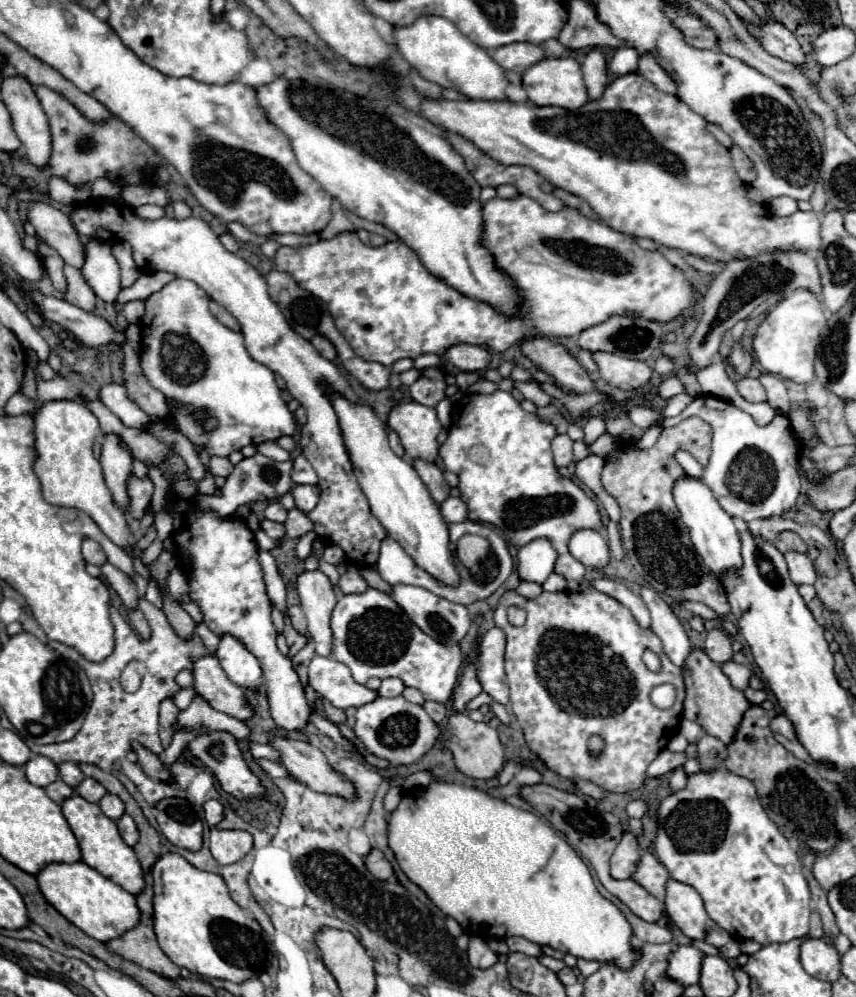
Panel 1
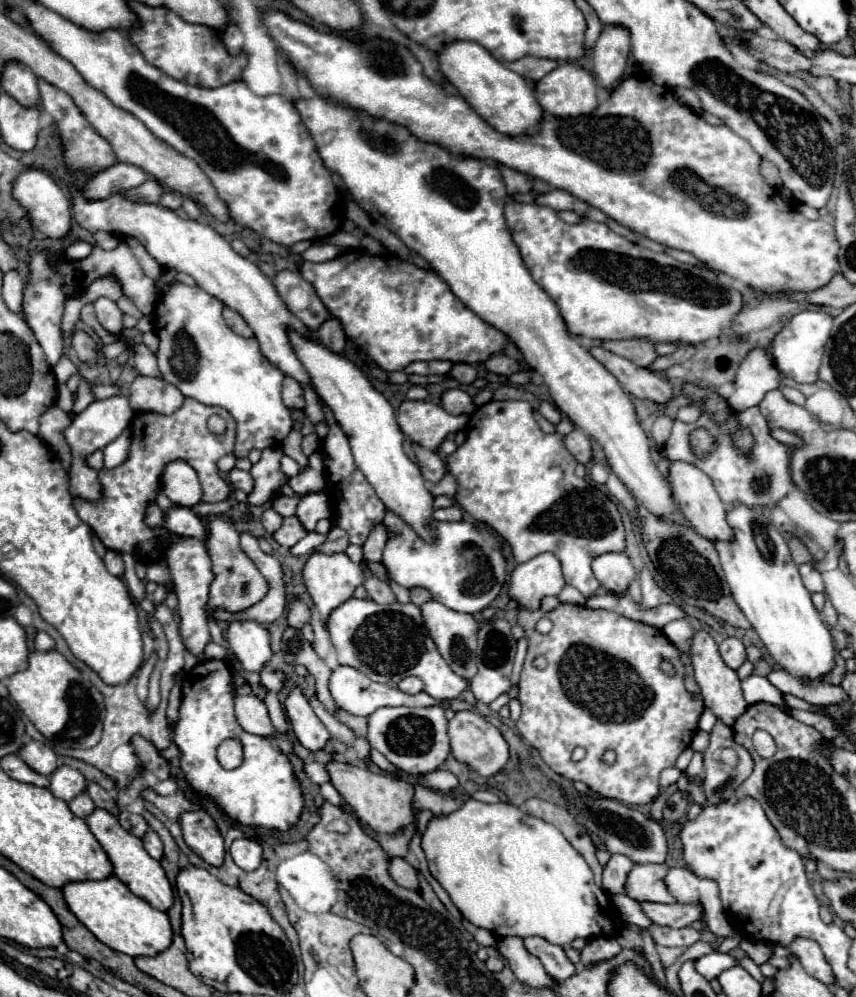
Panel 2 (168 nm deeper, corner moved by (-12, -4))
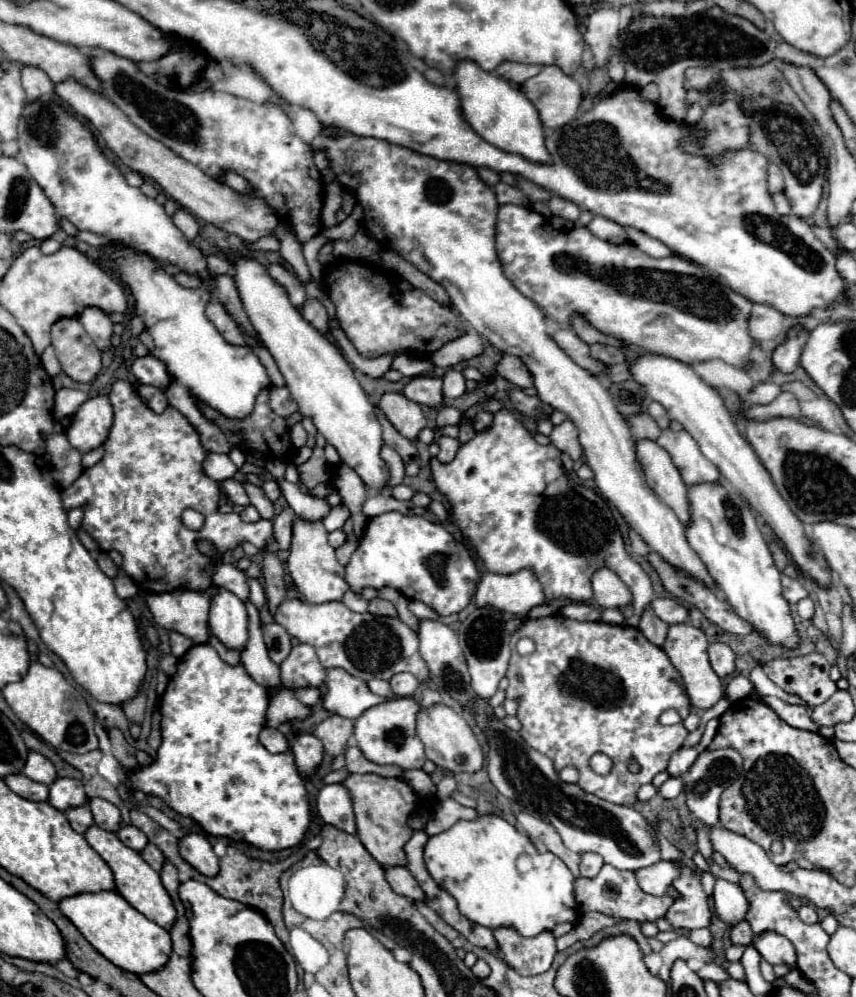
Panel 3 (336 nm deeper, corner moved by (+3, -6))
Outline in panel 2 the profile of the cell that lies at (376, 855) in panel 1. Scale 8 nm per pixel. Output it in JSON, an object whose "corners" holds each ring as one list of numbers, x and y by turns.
{"corners":[[392,858,388,870,396,884,400,884,402,888,408,888,408,890,418,890,418,874,404,858]]}

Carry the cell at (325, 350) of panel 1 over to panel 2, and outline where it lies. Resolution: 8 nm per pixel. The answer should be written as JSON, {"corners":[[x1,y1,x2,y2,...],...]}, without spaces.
{"corners":[[328,318,320,328,318,328,318,338,328,346,332,352,342,352,346,346,346,336,344,330,340,328,340,320]]}

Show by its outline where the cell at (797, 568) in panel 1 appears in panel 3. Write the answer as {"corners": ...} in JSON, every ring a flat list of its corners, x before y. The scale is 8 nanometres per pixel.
{"corners":[[783,576,783,594,791,606,797,604,801,598,807,598,807,590,801,586,801,582,793,580,789,576]]}

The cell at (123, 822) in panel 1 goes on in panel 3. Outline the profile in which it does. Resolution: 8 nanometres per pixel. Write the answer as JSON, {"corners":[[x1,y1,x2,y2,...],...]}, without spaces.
{"corners":[[151,842,139,852,141,854,141,858,153,868,153,870,161,870,161,866,163,866,163,860,165,860,165,856,161,854,161,850,157,850,157,846,153,846]]}

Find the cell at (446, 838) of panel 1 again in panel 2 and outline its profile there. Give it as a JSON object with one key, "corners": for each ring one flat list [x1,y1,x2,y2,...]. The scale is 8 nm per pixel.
{"corners":[[466,800,450,816,432,818,422,834,422,848,428,860,430,874,450,894,454,906,472,924,490,930,496,938,504,936,540,936,552,944,566,946,574,938,590,938,614,934,614,908,610,908,610,896,594,884,594,876,586,860,572,848,552,824,524,814,514,804,484,804,478,800]]}

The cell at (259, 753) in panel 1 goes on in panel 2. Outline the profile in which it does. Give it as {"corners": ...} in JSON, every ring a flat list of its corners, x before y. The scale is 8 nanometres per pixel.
{"corners":[[314,762,314,764,306,764,304,770,306,770,308,778,310,778,312,782,316,782,316,784,330,782,330,776,328,776,328,770,326,770,324,764,318,764,318,762]]}

